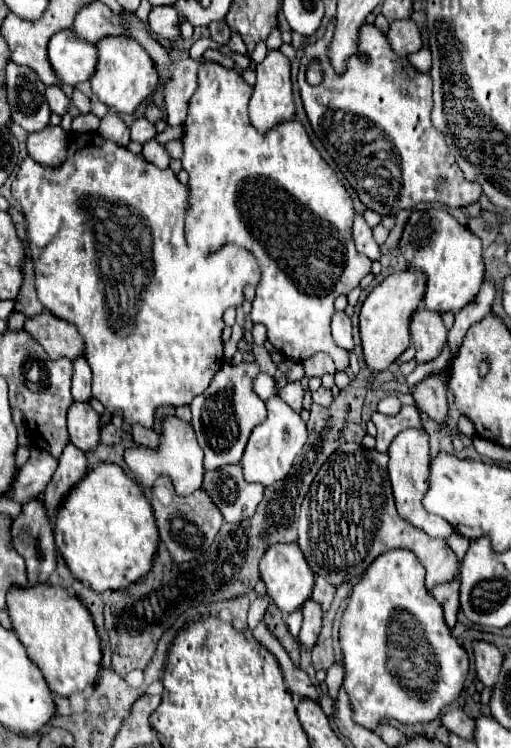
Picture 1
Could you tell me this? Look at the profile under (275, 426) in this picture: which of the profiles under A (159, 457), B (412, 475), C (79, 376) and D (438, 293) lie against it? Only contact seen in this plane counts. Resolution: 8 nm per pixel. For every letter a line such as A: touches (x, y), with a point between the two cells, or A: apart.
A: apart
B: apart
C: apart
D: apart

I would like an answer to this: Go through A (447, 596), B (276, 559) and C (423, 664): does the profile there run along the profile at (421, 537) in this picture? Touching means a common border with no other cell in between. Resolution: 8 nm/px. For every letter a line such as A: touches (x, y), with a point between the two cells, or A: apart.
A: touches (444, 583)
B: touches (305, 558)
C: touches (396, 549)

